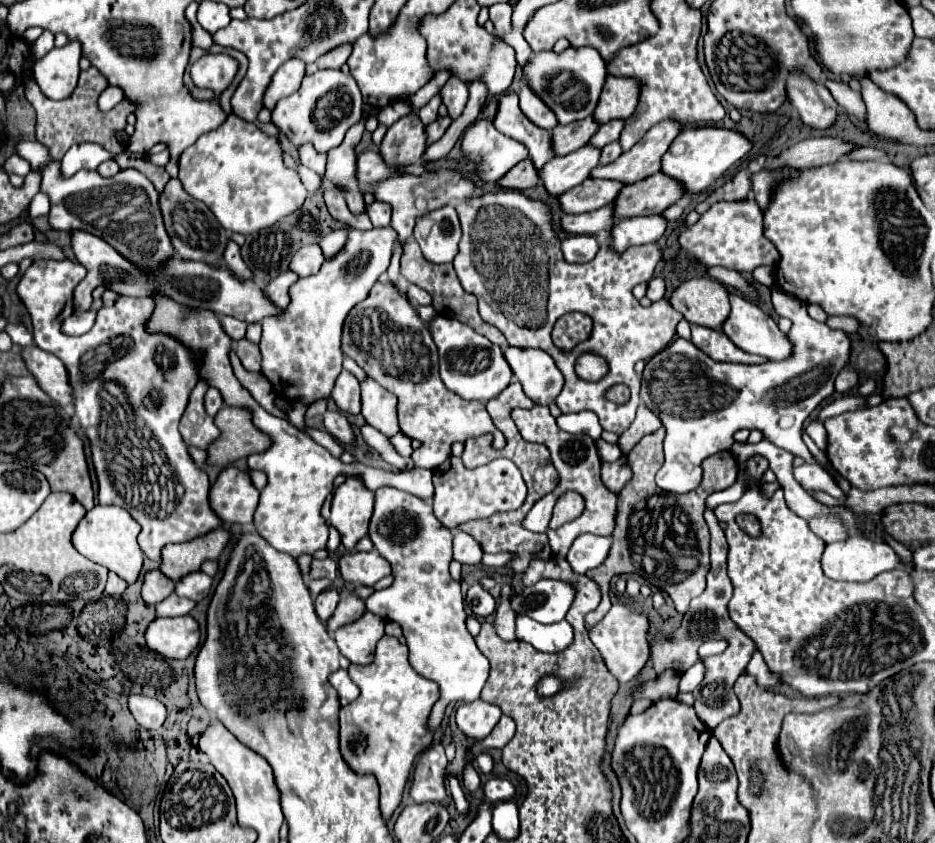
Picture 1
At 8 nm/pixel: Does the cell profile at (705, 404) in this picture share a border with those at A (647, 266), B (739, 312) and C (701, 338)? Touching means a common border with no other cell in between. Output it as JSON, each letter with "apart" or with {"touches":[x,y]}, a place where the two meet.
{"A":{"touches":[660,350]},"B":{"touches":[791,349]},"C":{"touches":[723,361]}}

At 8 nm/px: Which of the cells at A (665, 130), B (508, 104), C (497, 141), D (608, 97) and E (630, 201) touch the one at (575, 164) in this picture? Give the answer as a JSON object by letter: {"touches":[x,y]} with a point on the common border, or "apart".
{"A":{"touches":[592,169]},"B":{"touches":[546,162]},"C":"apart","D":"apart","E":"apart"}

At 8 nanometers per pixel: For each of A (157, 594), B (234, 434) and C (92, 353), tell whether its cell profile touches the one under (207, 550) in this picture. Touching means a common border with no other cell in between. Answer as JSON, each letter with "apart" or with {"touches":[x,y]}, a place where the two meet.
{"A":{"touches":[165,575]},"B":"apart","C":{"touches":[190,539]}}

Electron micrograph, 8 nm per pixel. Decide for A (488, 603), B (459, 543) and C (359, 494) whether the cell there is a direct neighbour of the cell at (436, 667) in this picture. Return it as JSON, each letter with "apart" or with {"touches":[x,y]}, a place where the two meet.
{"A":{"touches":[465,606]},"B":{"touches":[451,545]},"C":{"touches":[371,514]}}

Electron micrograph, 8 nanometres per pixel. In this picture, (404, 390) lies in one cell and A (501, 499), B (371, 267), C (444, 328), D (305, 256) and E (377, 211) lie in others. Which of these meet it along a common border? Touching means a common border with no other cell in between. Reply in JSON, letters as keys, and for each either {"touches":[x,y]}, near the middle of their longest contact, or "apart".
{"A":{"touches":[441,462]},"B":{"touches":[349,312]},"C":{"touches":[439,371]},"D":"apart","E":"apart"}

